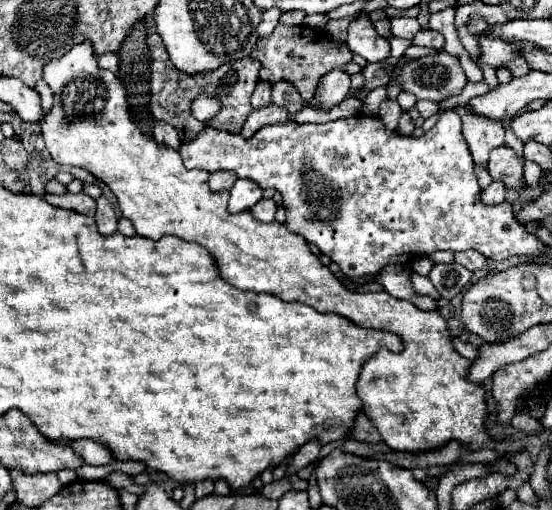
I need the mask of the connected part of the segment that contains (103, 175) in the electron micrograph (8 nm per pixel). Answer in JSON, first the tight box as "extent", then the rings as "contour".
{"extent":[39,41,523,455],"contour":[[[83,41],[75,45],[69,53],[65,53],[61,59],[47,63],[43,69],[43,81],[53,91],[53,107],[47,113],[43,111],[39,119],[41,135],[47,145],[47,151],[59,165],[83,167],[89,173],[93,173],[97,179],[107,183],[107,187],[115,193],[119,201],[121,215],[133,223],[135,231],[141,237],[159,239],[163,235],[175,235],[183,241],[197,243],[211,253],[221,279],[227,281],[229,285],[235,285],[239,289],[249,289],[255,293],[271,293],[275,297],[281,297],[283,301],[303,301],[313,309],[319,309],[321,313],[337,313],[347,317],[359,327],[391,331],[401,339],[403,351],[392,353],[389,350],[379,350],[377,355],[369,357],[363,363],[357,379],[357,397],[361,399],[363,413],[371,419],[371,423],[377,427],[377,431],[381,433],[383,441],[389,447],[401,451],[403,449],[425,451],[431,447],[441,447],[451,439],[457,439],[469,445],[471,451],[489,447],[505,455],[507,451],[523,449],[523,445],[519,443],[497,443],[485,435],[483,429],[487,417],[487,409],[483,401],[485,391],[477,383],[467,381],[465,375],[467,375],[469,359],[461,357],[453,349],[447,323],[439,311],[421,311],[411,301],[395,299],[387,291],[381,293],[349,291],[319,261],[319,257],[311,253],[303,235],[289,231],[283,223],[277,221],[259,223],[251,211],[229,213],[227,211],[229,191],[211,191],[209,171],[189,171],[173,147],[157,143],[153,137],[141,133],[139,125],[135,123],[129,111],[123,81],[115,73],[99,67],[97,53],[91,41]]]}

